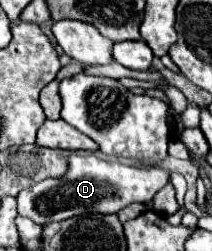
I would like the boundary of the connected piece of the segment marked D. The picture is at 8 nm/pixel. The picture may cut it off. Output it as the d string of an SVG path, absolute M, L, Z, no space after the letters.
M71 156L69 170L63 178L47 178L35 186L21 190L17 196L17 210L35 224L49 224L81 216L89 212L111 214L133 202L151 202L151 198L169 182L169 174L159 166L131 168L119 162L105 162L97 156Z

